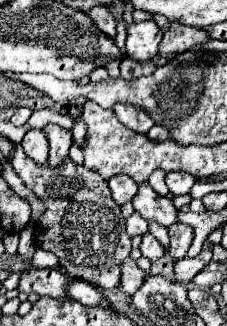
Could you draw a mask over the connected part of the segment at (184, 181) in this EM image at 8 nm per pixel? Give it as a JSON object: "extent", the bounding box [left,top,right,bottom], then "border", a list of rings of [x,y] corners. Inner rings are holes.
{"extent":[165,171,197,195],"border":[[[171,171],[171,173],[167,173],[165,181],[173,195],[187,195],[197,179],[185,171]]]}

